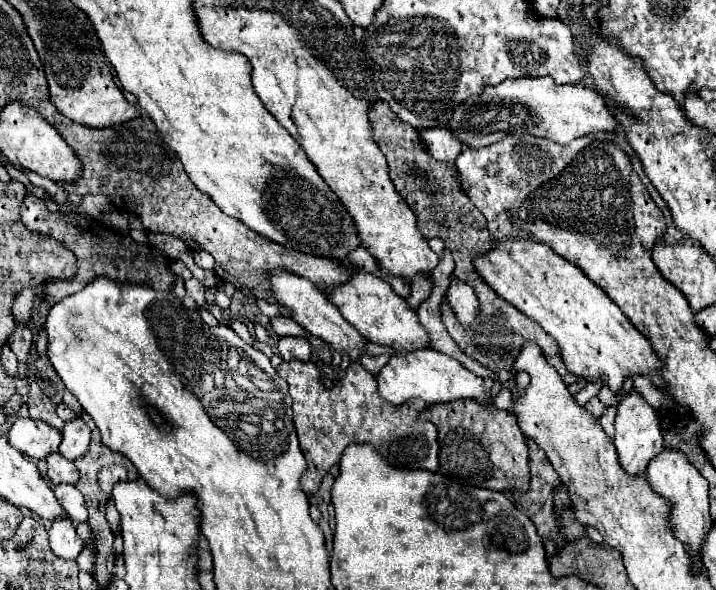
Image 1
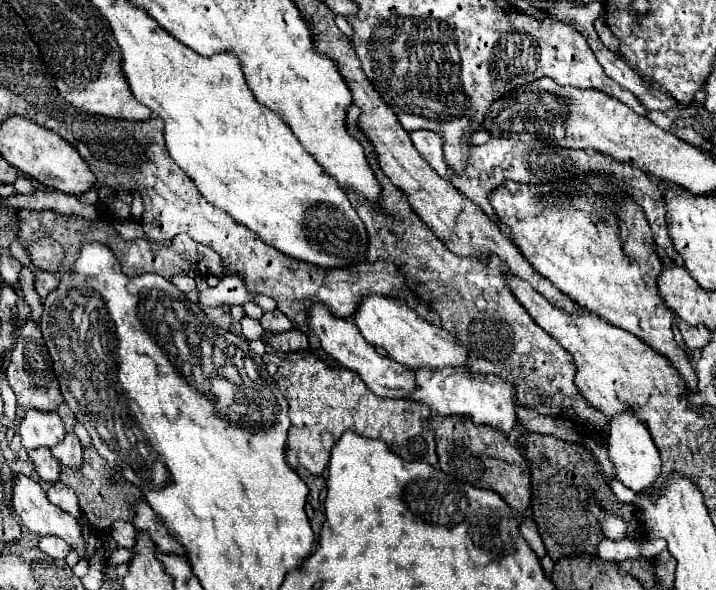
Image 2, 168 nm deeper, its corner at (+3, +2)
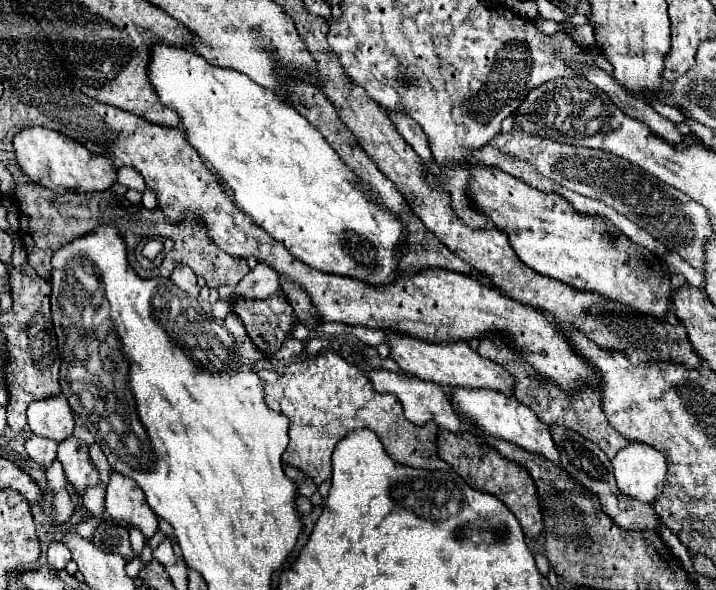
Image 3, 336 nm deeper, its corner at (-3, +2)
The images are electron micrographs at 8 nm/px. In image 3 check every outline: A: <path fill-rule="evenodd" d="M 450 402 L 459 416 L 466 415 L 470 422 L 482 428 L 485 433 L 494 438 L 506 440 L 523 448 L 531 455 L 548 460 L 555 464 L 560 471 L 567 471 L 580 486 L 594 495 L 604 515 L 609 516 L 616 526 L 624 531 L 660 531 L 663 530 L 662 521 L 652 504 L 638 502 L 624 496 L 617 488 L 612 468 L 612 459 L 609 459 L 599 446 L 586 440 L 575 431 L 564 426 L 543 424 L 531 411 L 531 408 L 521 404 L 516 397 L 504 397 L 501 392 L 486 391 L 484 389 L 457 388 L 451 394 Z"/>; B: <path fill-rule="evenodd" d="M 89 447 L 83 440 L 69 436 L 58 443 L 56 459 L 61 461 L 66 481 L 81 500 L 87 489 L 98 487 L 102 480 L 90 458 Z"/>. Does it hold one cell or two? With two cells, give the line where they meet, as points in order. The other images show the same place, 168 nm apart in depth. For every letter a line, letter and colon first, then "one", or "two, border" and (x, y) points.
A: two, border (549, 427), (551, 439), (564, 470)
B: one

